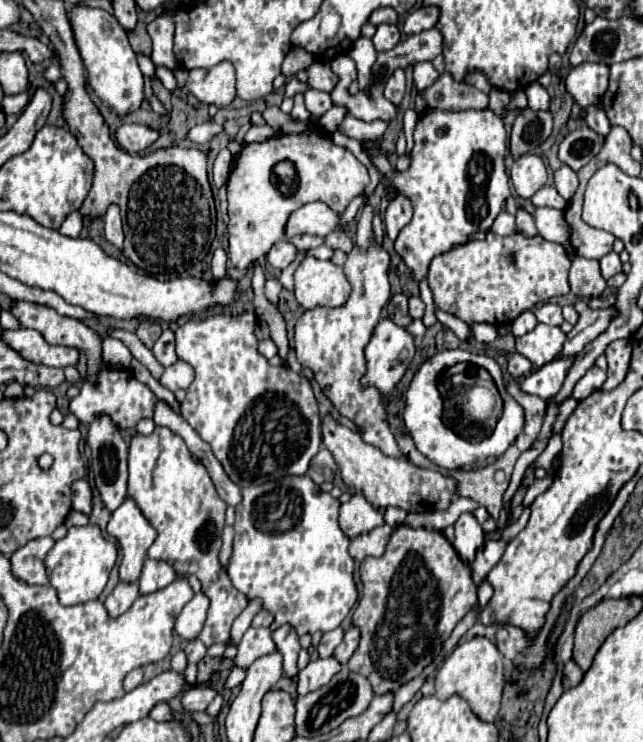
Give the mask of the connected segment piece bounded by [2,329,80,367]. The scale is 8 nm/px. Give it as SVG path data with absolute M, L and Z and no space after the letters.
M16 329L16 331L4 331L2 339L18 351L24 359L48 367L66 367L66 365L78 365L80 351L74 347L62 347L62 345L50 345L44 341L44 337L36 329Z

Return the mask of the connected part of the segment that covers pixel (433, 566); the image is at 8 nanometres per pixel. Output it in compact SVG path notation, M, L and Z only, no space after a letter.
M398 525L386 553L382 557L366 557L360 565L364 585L362 599L352 615L352 623L360 629L360 645L348 661L350 671L364 675L376 695L398 691L402 685L418 677L442 651L442 643L450 637L456 623L478 603L476 585L470 577L470 567L460 561L454 547L440 531L412 529Z

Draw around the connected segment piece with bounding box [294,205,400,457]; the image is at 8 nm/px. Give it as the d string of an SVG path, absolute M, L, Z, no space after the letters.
M366 205L358 221L354 249L348 253L348 259L344 263L344 273L352 285L350 299L342 307L316 307L304 311L294 327L294 351L298 363L314 373L316 383L320 385L322 393L334 403L336 411L358 425L360 437L370 445L382 445L384 455L398 457L400 449L386 421L386 403L382 399L382 393L376 387L362 383L362 377L366 373L364 349L382 319L382 307L390 299L388 265L388 253L382 247L376 247L372 241L372 207Z

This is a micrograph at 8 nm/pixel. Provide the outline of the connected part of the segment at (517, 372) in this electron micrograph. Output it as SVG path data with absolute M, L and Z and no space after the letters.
M512 353L512 355L508 357L508 373L510 373L512 377L522 377L522 375L526 375L530 369L532 369L532 363L530 363L526 357L522 357L520 353Z

